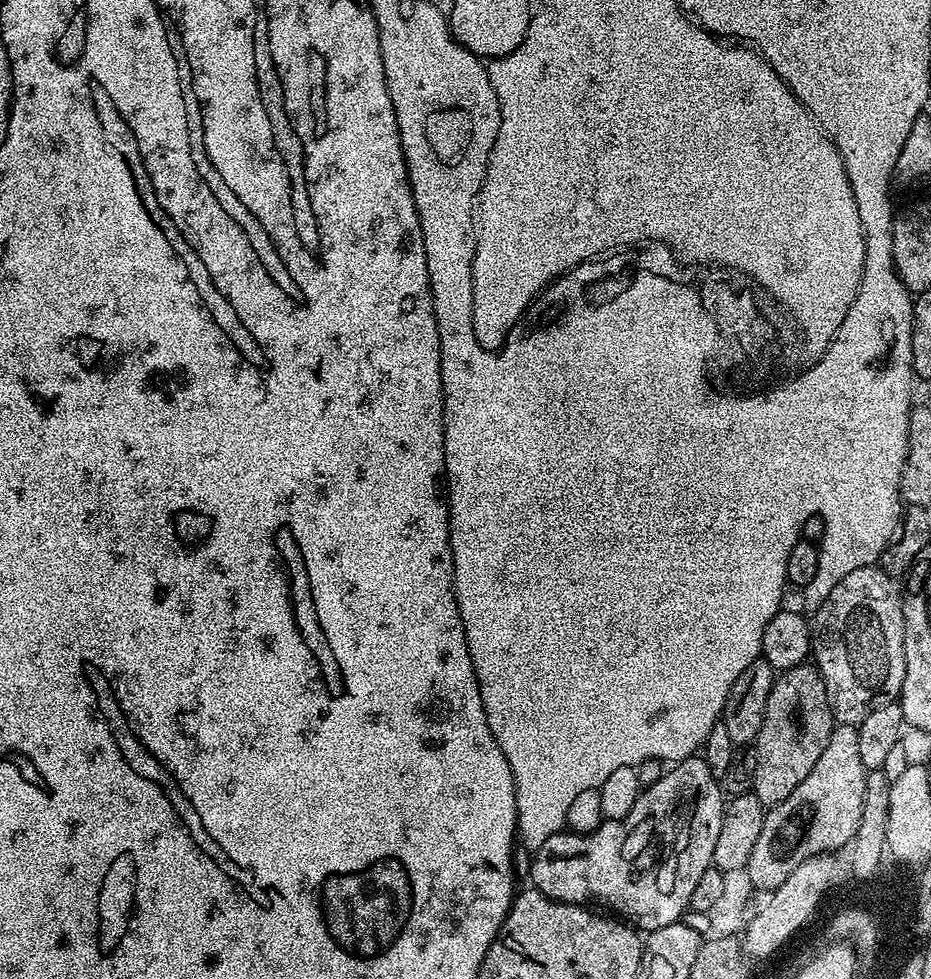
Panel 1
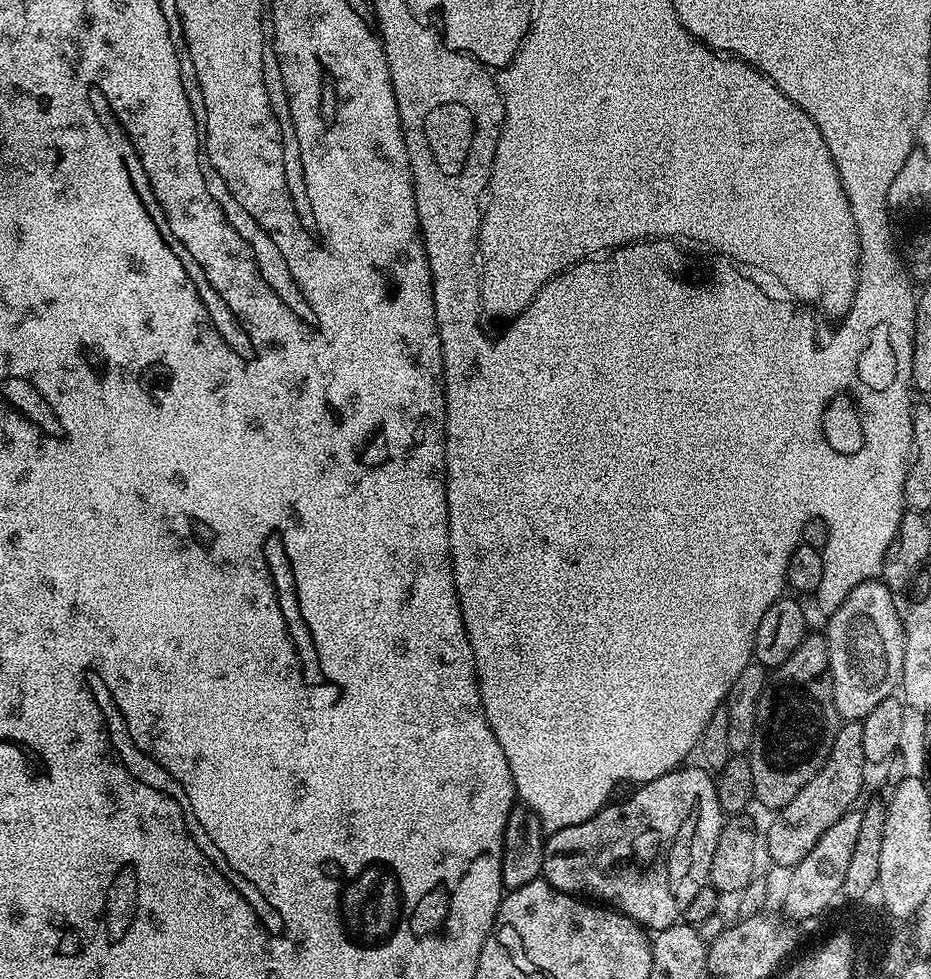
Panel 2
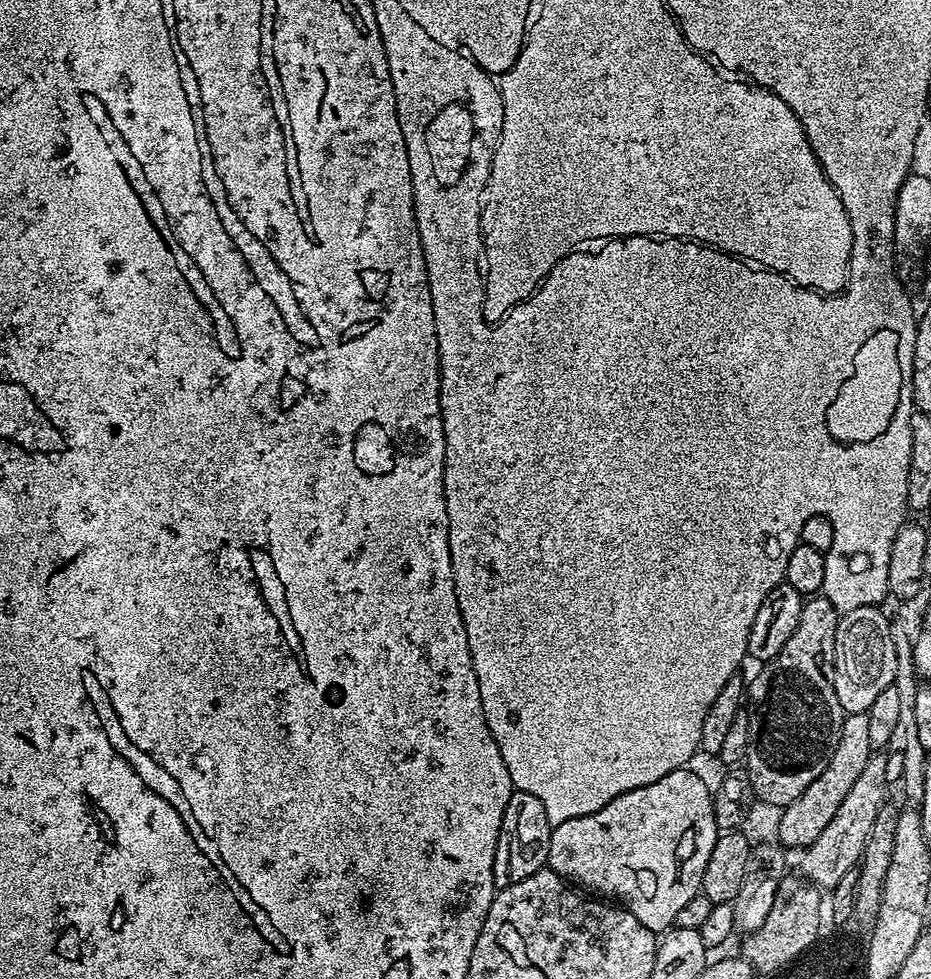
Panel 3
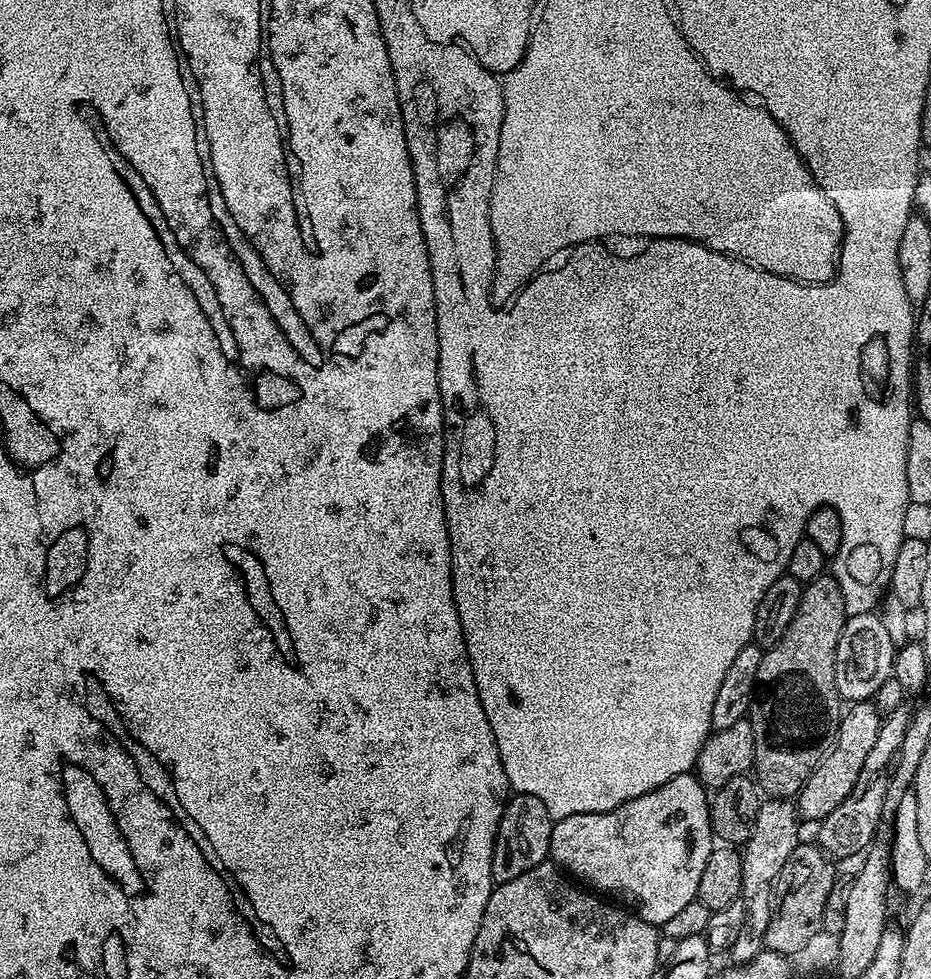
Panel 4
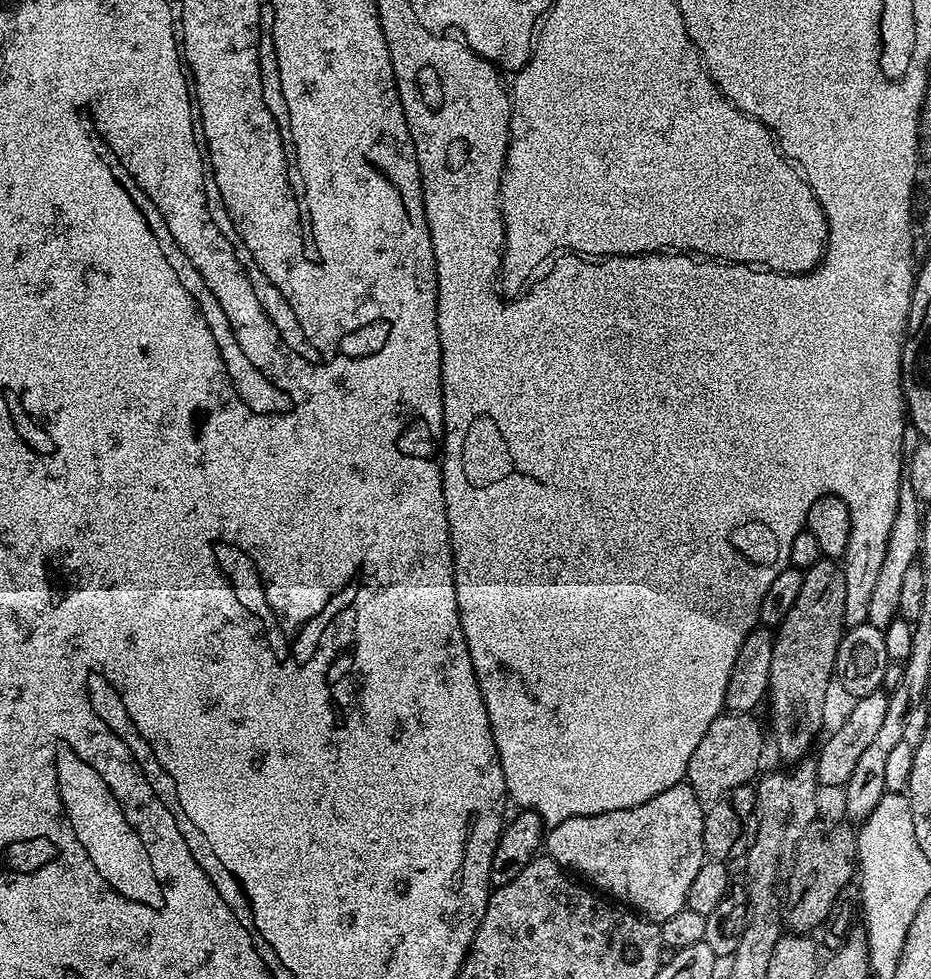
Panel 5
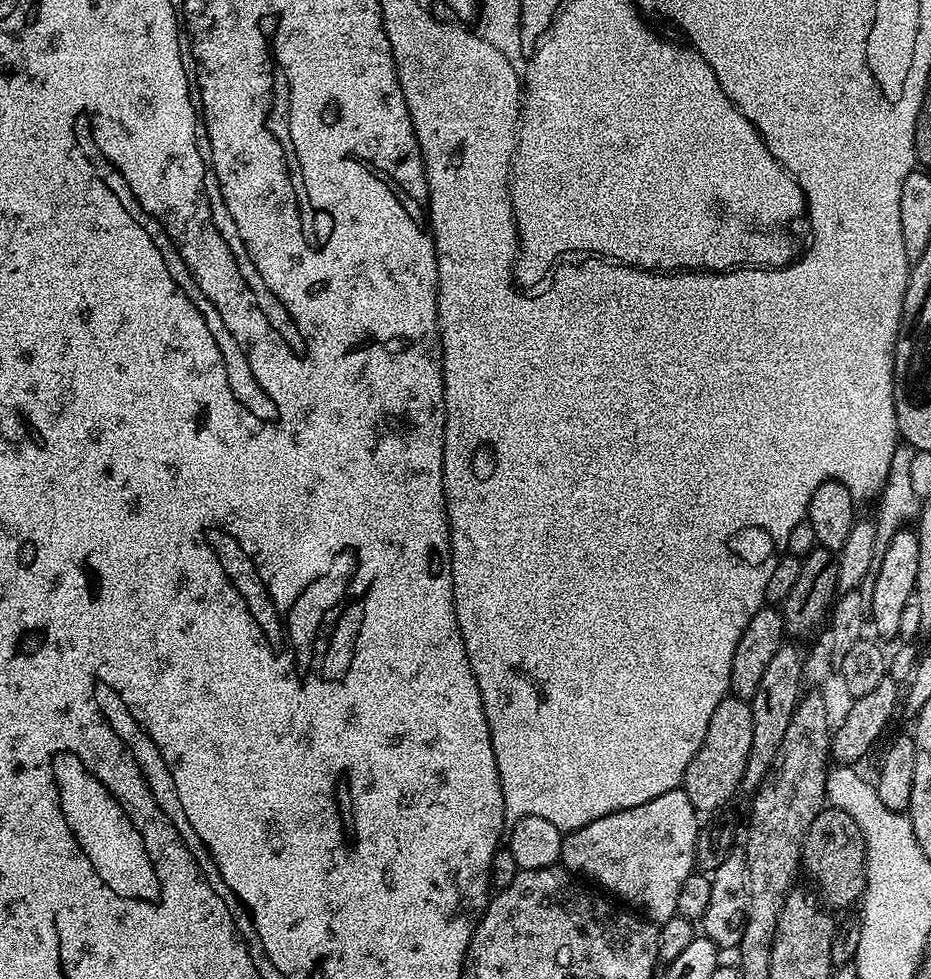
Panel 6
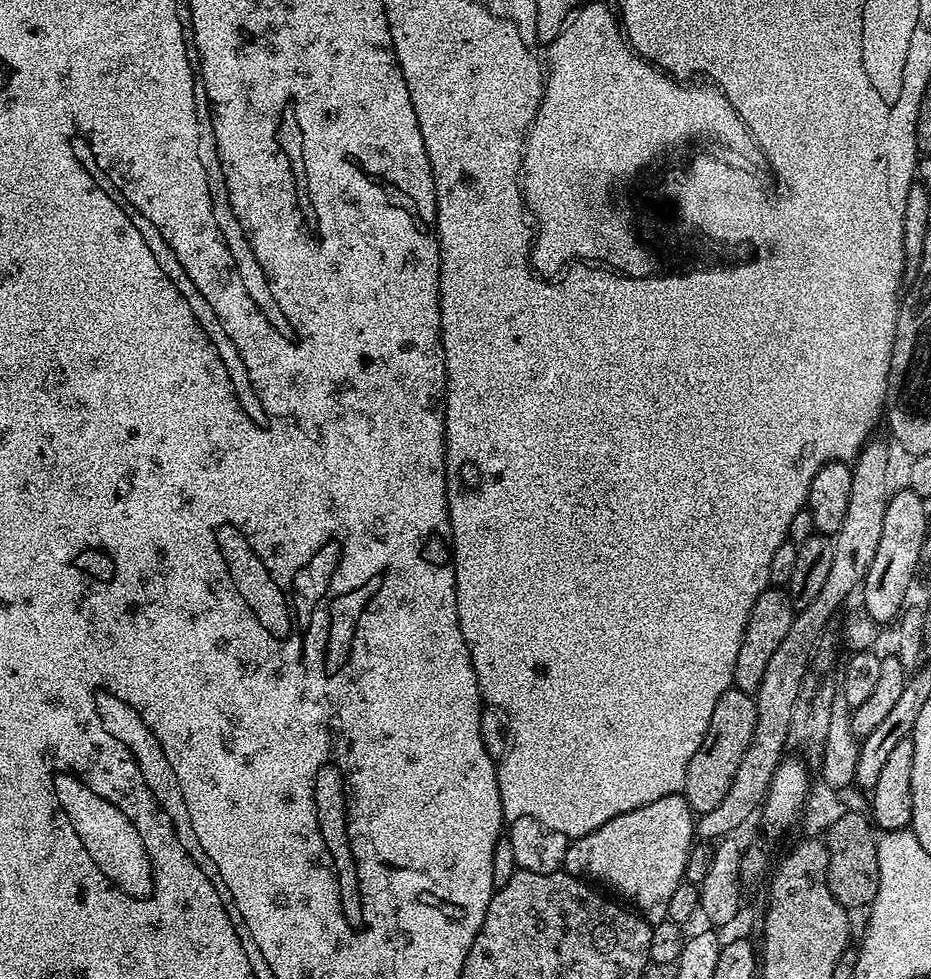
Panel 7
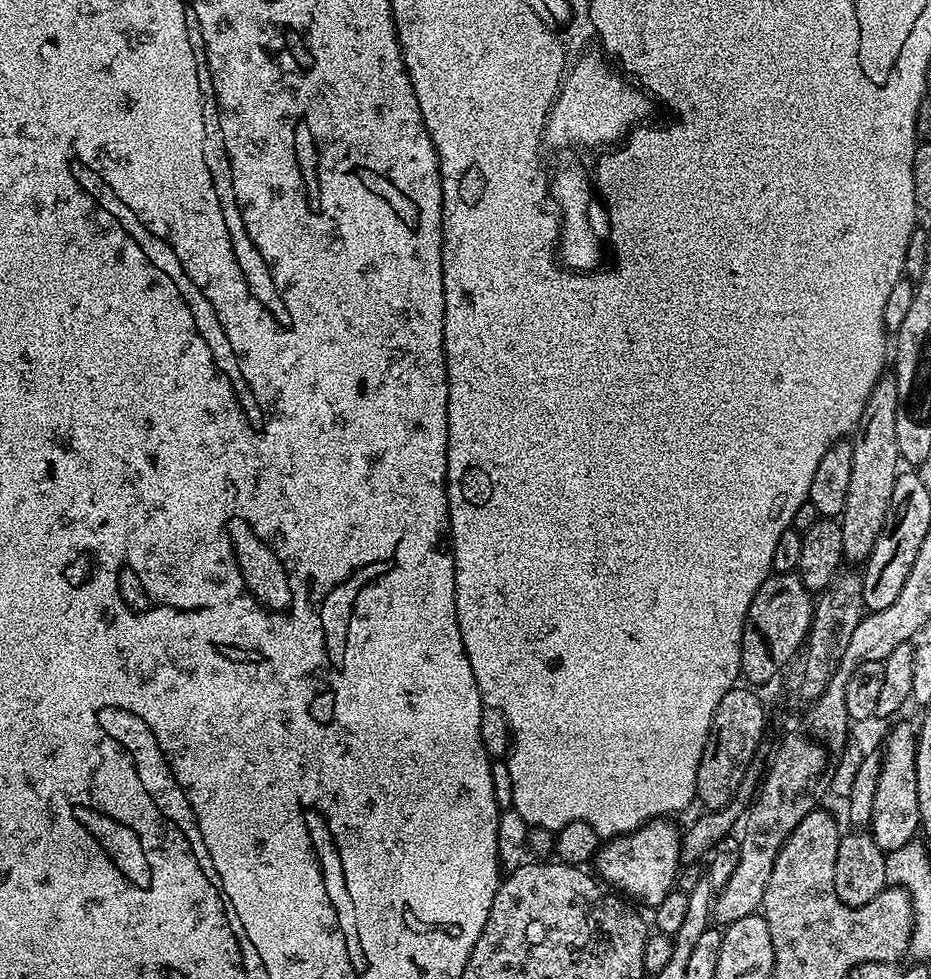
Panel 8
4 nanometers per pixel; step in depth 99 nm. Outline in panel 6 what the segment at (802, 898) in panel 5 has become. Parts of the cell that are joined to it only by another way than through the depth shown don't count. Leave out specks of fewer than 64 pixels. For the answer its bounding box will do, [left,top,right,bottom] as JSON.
[802,807,866,908]

